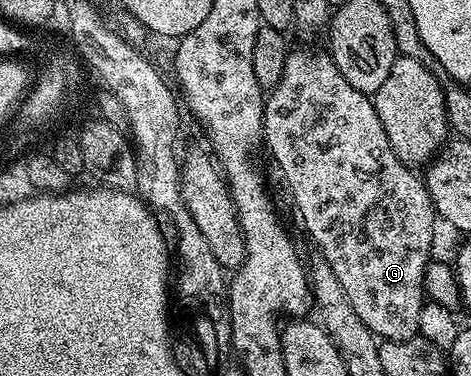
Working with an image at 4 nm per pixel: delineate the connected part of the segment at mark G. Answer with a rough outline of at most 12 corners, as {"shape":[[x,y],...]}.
{"shape":[[289,52],[263,144],[377,338],[420,332],[438,214],[331,52]]}

